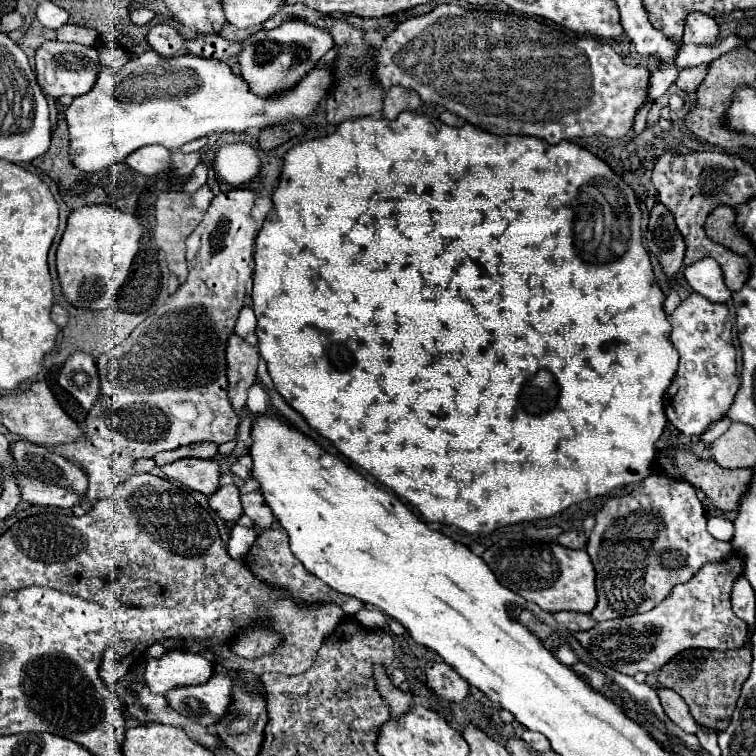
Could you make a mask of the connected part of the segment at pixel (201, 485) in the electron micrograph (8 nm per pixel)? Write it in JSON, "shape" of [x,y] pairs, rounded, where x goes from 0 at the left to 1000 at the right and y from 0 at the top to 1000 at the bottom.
{"shape":[[[243,606],[214,616],[214,624],[272,656],[280,656],[291,646],[291,616],[286,608]]]}

